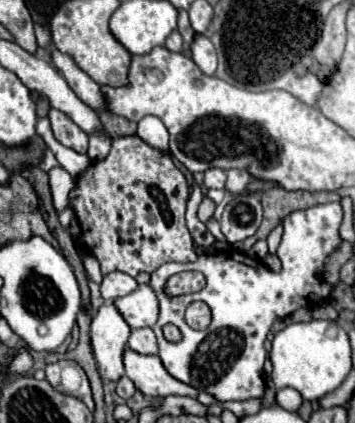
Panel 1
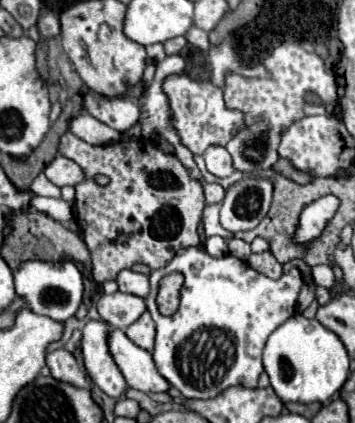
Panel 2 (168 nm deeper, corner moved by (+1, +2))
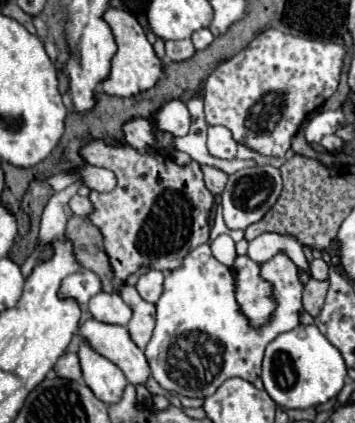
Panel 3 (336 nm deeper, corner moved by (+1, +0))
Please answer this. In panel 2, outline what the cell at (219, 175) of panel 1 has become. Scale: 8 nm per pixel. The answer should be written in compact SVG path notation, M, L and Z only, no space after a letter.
M220 146L208 148L208 152L204 154L204 160L206 160L208 172L214 174L216 178L226 178L226 176L230 176L234 172L232 158L228 156L226 148L220 148Z

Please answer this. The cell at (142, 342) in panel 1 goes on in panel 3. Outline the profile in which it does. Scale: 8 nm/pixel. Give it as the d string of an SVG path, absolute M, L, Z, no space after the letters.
M128 284L122 286L120 296L132 308L132 320L128 322L128 332L130 332L132 340L134 340L134 344L140 350L144 350L146 344L150 342L150 338L152 338L152 332L154 332L156 306L146 302L146 300L142 300L140 294L136 292L136 288L128 286Z

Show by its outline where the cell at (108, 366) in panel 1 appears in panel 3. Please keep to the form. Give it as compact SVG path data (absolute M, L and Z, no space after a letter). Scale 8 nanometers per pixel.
M84 340L80 342L78 356L80 356L84 382L94 392L94 396L106 404L120 402L122 392L128 384L124 372L114 362L94 352Z

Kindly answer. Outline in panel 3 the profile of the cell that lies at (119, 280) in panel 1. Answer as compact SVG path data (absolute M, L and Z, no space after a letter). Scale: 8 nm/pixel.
M148 270L140 276L136 290L146 302L158 302L164 290L164 274L160 270Z

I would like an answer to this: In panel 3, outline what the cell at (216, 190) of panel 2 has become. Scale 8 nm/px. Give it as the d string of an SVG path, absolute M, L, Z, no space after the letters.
M202 164L202 174L204 174L204 182L206 182L206 188L212 192L212 194L222 194L224 186L226 186L226 180L228 180L228 174L224 174L222 170L214 168L214 166L206 166Z

